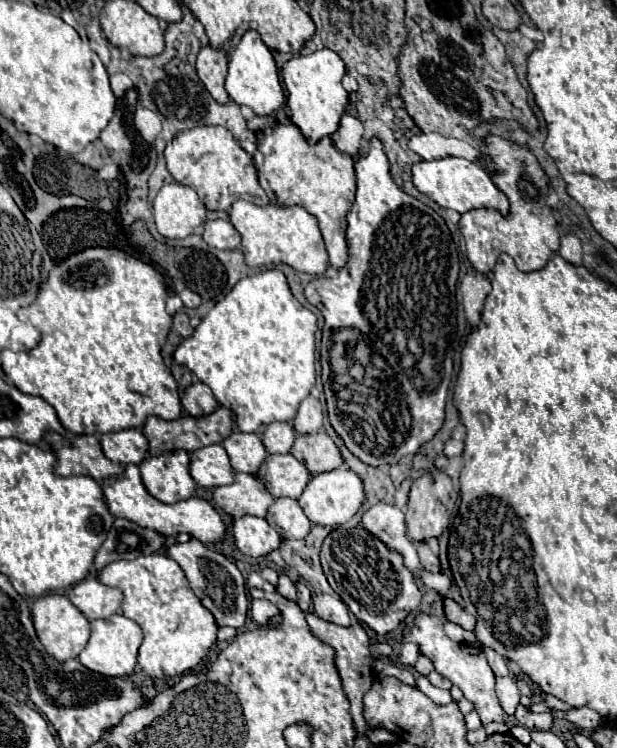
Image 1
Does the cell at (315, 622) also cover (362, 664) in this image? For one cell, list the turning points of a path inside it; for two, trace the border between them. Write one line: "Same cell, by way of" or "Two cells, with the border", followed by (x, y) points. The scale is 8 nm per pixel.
Same cell, by way of (329, 635), (346, 642)

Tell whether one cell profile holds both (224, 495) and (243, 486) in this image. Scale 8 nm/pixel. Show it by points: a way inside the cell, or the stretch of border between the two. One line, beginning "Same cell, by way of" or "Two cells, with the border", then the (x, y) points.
Same cell, by way of (233, 494)

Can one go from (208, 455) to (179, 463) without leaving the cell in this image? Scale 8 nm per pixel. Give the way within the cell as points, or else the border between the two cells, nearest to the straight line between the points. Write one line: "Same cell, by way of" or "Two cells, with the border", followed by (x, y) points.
Two cells, with the border (189, 453), (190, 473), (193, 477), (193, 480), (196, 482), (197, 486)

